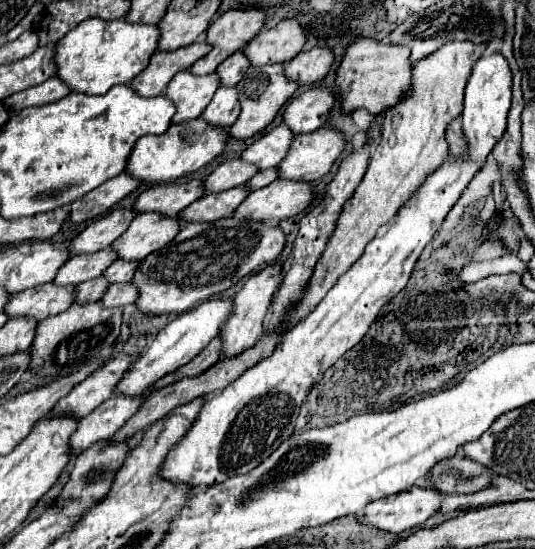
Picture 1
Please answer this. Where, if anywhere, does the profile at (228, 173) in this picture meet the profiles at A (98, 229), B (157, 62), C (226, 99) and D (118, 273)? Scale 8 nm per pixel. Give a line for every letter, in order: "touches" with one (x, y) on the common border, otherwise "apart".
A: apart
B: apart
C: apart
D: apart

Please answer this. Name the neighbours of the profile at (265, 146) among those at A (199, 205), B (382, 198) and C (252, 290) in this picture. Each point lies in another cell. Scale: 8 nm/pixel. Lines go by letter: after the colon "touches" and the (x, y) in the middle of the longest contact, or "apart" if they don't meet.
A: apart
B: apart
C: apart

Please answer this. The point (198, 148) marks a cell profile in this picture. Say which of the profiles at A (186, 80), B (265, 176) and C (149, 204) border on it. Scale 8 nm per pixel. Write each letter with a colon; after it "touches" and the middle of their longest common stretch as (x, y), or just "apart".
A: touches (185, 120)
B: apart
C: touches (168, 182)

